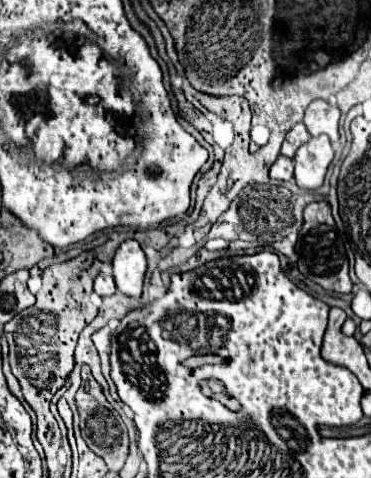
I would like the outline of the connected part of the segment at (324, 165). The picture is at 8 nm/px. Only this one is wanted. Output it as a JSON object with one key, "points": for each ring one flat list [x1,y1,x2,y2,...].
{"points":[[328,136,310,138,306,144,298,148,294,156,296,184,310,192,318,190,324,182,324,176,332,158,334,158,334,150]]}

